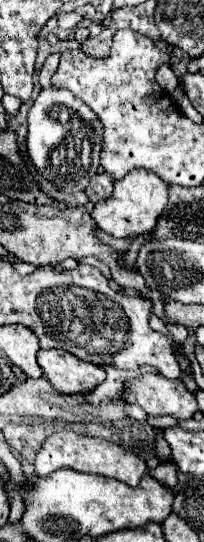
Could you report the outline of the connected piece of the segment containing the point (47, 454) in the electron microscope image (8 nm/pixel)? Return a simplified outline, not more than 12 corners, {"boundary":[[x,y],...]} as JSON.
{"boundary":[[72,430],[44,440],[42,478],[68,466],[136,486],[144,458]]}

